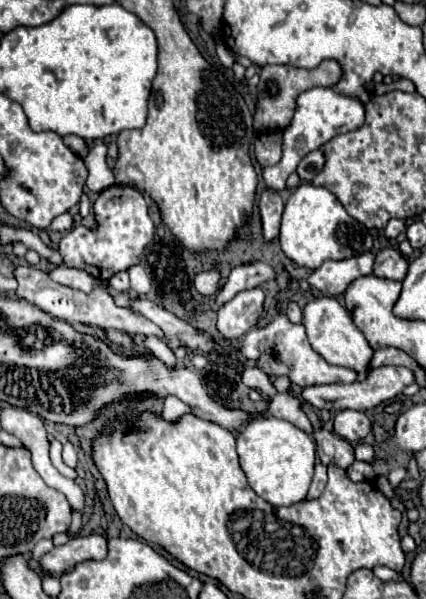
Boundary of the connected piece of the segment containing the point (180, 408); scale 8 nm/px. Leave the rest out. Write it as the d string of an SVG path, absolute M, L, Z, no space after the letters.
M166 397L166 399L164 399L162 417L164 417L168 423L176 423L176 419L180 419L180 417L186 415L186 413L192 413L192 409L190 409L186 403L182 403L180 399L176 399L176 397Z

